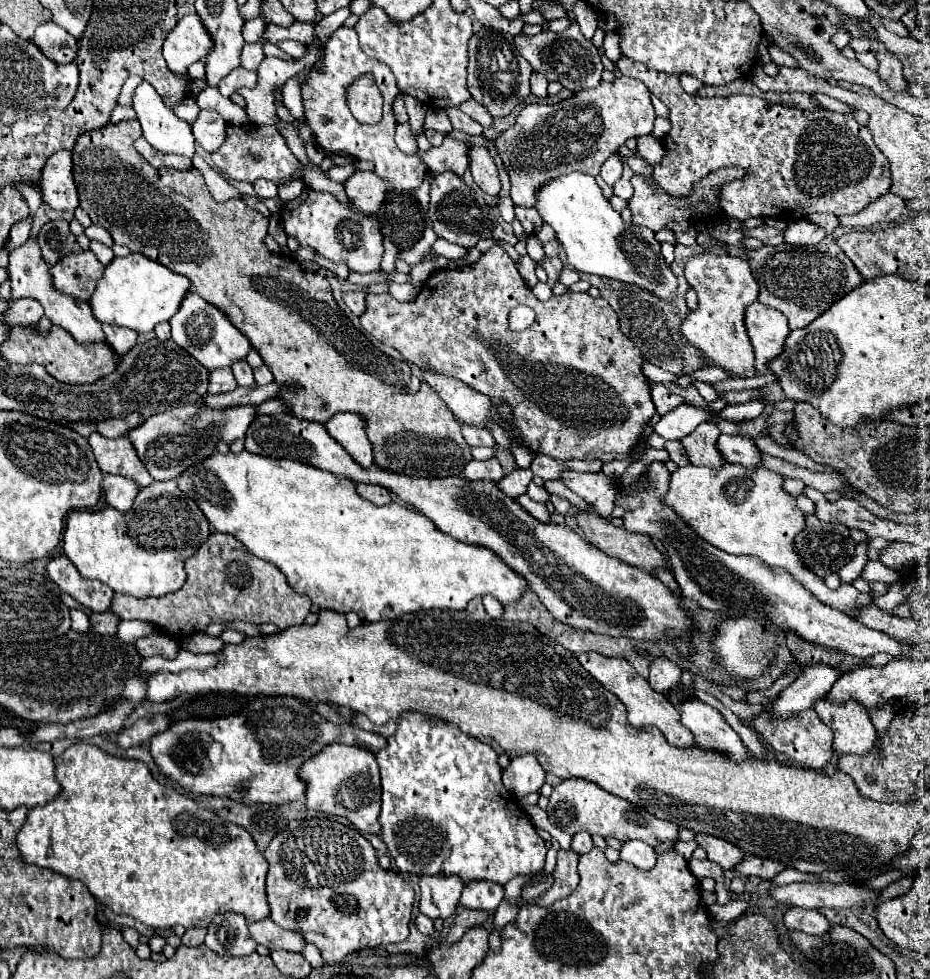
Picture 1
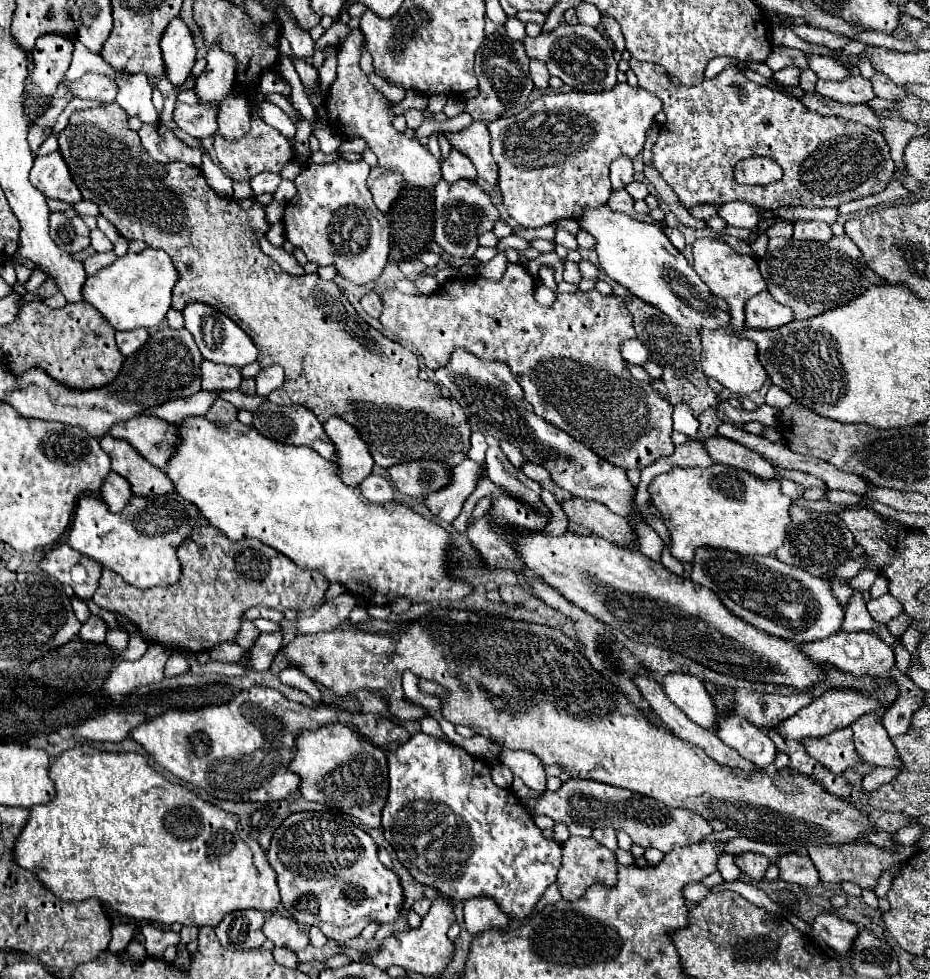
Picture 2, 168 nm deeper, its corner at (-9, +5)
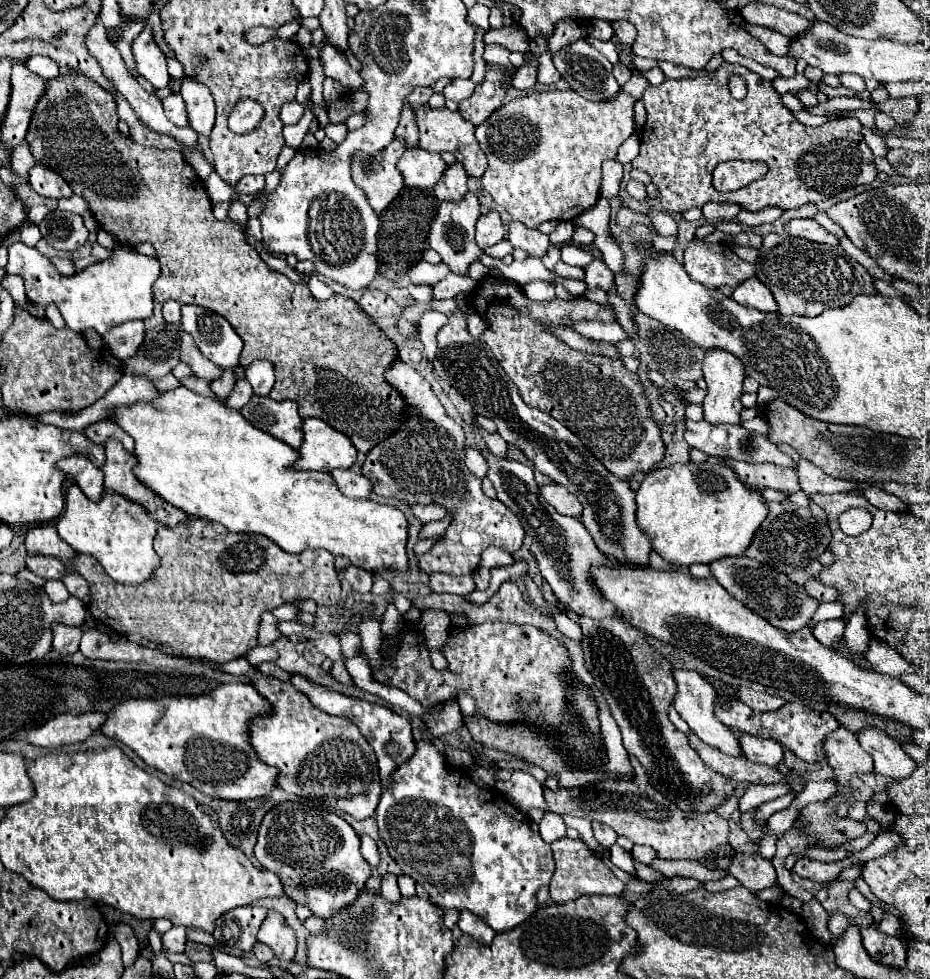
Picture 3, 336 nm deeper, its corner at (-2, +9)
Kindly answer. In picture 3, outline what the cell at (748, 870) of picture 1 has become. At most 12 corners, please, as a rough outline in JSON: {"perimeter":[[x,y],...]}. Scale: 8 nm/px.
{"perimeter":[[852,856],[838,862],[800,858],[794,872],[818,884],[832,884]]}

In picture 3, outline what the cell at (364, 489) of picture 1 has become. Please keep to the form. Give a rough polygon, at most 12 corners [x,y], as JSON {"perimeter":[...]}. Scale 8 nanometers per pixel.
{"perimeter":[[332,470],[338,490],[348,498],[362,500],[372,484],[358,472]]}

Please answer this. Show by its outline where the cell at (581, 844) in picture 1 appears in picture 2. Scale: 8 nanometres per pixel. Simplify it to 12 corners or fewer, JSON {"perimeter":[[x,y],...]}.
{"perimeter":[[611,828],[593,830],[593,838],[607,846],[617,850],[615,830]]}

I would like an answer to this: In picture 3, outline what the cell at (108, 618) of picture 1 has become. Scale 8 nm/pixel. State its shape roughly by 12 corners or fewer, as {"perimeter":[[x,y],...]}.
{"perimeter":[[52,624],[52,650],[66,656],[78,652],[82,630]]}

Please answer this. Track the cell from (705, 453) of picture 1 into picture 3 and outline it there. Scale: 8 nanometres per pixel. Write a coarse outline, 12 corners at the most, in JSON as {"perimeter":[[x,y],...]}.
{"perimeter":[[724,460],[752,486],[790,496],[800,490],[798,472],[776,464]]}

